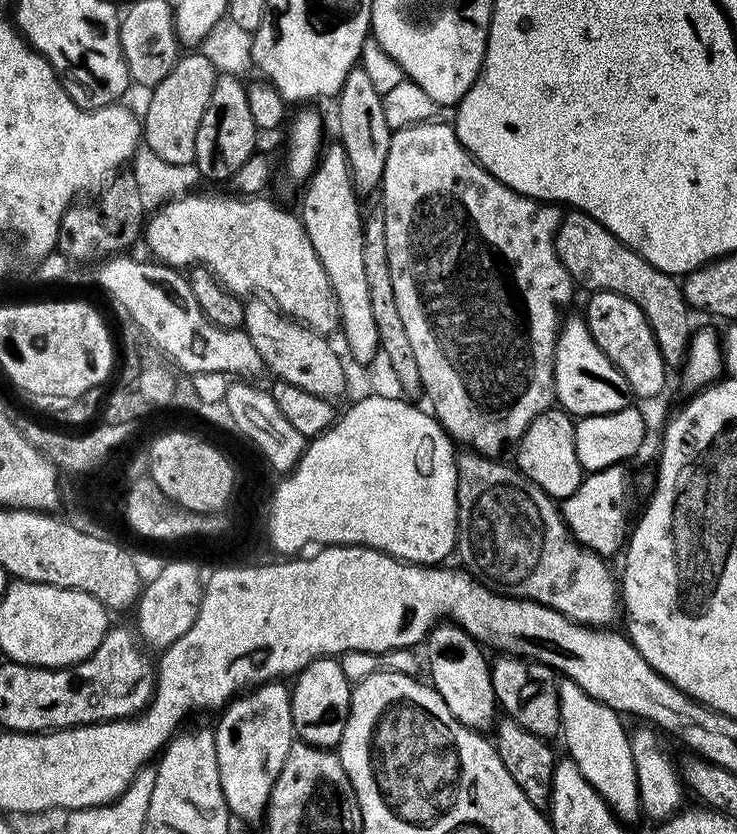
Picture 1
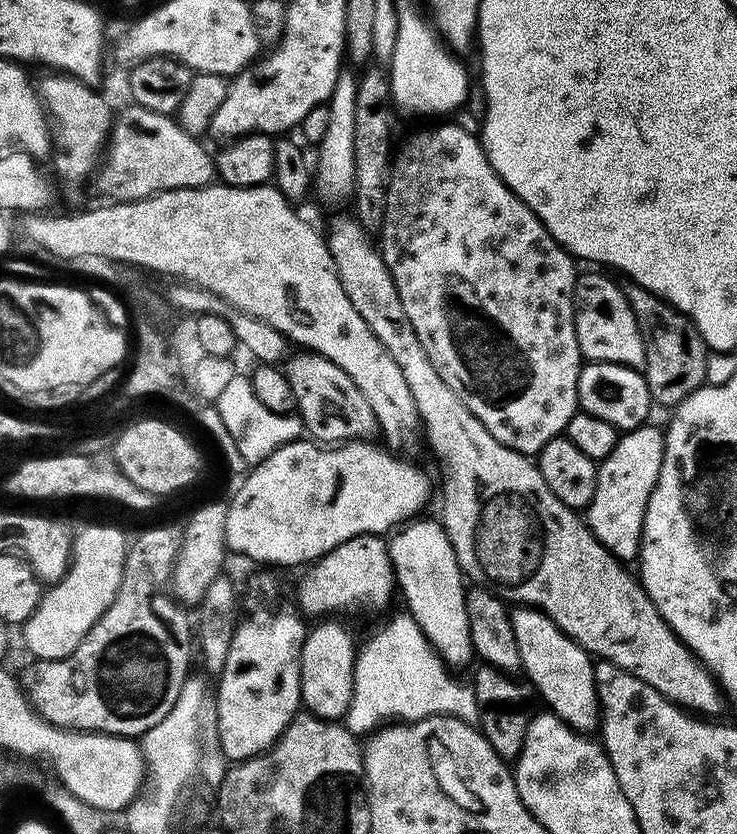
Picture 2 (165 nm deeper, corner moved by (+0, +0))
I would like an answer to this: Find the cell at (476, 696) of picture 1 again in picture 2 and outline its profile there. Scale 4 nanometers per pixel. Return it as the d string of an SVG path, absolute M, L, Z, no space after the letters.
M413 518L399 530L391 533L387 541L392 568L396 571L396 587L408 603L407 615L418 622L422 634L432 643L432 648L444 663L460 670L463 664L474 660L470 642L470 618L466 618L466 577L460 571L454 546L444 533L439 519Z

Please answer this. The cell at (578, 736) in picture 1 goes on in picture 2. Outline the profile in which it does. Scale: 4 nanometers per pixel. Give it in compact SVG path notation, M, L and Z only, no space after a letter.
M516 606L511 609L510 619L514 626L514 638L518 638L520 667L523 675L528 675L529 682L533 684L531 687L534 689L535 695L539 699L541 696L548 703L545 705L547 705L550 711L559 720L565 720L577 732L585 734L595 733L600 727L600 703L598 702L598 694L594 686L596 664L593 657L575 638L567 636L545 612L539 612L536 608Z

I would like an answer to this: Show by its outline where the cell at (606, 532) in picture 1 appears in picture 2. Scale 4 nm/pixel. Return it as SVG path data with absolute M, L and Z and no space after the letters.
M648 427L625 431L617 439L611 454L599 461L594 498L586 509L588 529L598 538L600 545L621 562L635 561L639 557L646 510L662 470L664 432Z

